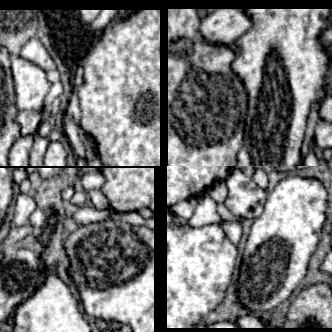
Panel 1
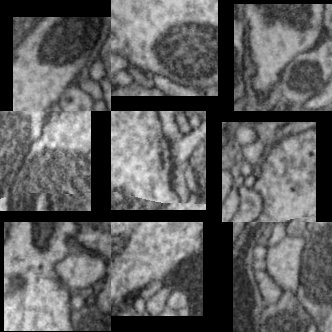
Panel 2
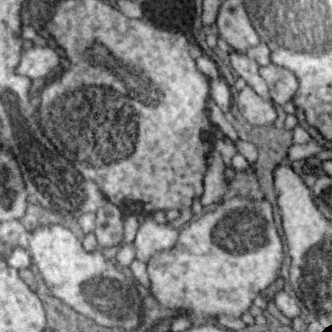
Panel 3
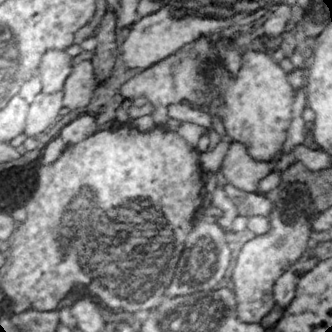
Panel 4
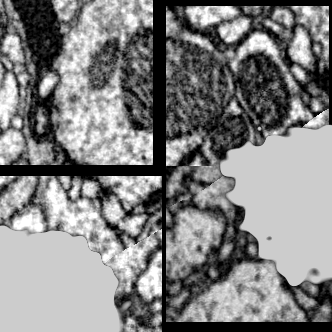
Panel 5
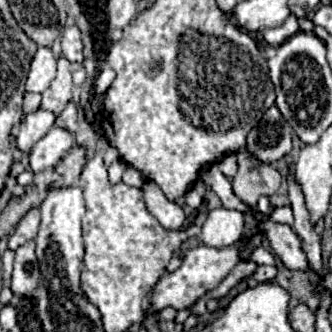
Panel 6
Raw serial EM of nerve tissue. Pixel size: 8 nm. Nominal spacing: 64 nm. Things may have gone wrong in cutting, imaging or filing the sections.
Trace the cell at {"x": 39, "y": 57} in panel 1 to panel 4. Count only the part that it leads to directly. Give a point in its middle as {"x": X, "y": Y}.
{"x": 0, "y": 152}

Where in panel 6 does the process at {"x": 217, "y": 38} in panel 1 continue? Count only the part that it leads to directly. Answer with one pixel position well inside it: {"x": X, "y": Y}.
{"x": 269, "y": 10}

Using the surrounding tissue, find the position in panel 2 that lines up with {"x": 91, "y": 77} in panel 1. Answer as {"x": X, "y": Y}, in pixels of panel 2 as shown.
{"x": 196, "y": 236}

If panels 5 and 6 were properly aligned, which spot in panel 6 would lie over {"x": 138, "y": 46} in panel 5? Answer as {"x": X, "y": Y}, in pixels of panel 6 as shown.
{"x": 192, "y": 50}

